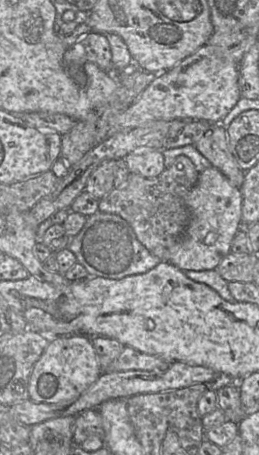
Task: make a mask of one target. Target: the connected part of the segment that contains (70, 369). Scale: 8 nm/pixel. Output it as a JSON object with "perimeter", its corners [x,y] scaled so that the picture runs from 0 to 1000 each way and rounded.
{"perimeter":[[[332,736],[232,738],[185,756],[127,807],[112,837],[112,879],[236,886],[297,875],[394,822],[351,743]]]}

